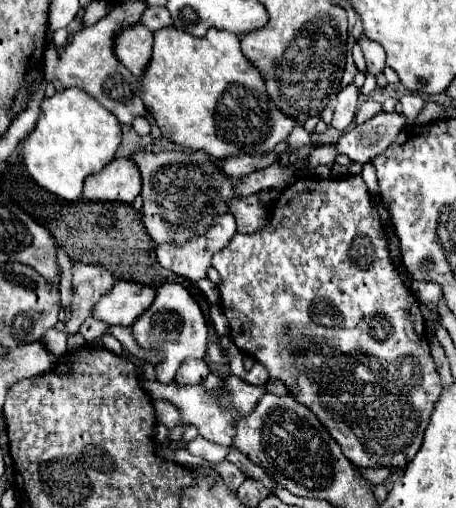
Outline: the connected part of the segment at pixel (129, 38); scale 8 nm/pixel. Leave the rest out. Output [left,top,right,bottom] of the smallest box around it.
[115,26,153,76]

